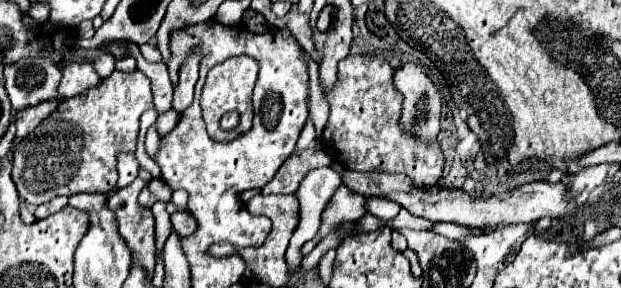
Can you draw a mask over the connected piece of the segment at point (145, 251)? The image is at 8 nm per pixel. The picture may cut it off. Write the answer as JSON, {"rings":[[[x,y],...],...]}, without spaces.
{"rings":[[[136,178],[128,188],[118,190],[108,198],[108,206],[116,210],[116,220],[120,222],[120,234],[128,242],[134,262],[144,264],[144,268],[154,272],[154,238],[152,238],[152,212],[138,204],[138,194],[148,186],[148,180]]]}

